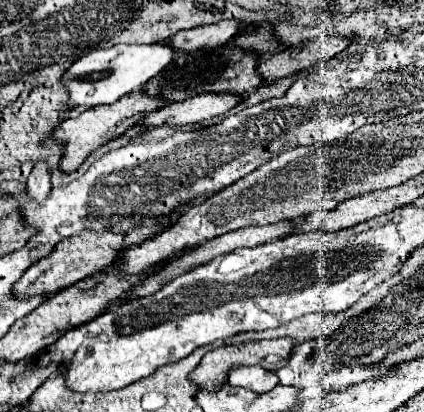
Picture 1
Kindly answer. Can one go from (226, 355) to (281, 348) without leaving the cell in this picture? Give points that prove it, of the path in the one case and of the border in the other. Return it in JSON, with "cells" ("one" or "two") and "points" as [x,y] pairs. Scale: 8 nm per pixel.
{"cells":"one","points":[[253,349]]}

